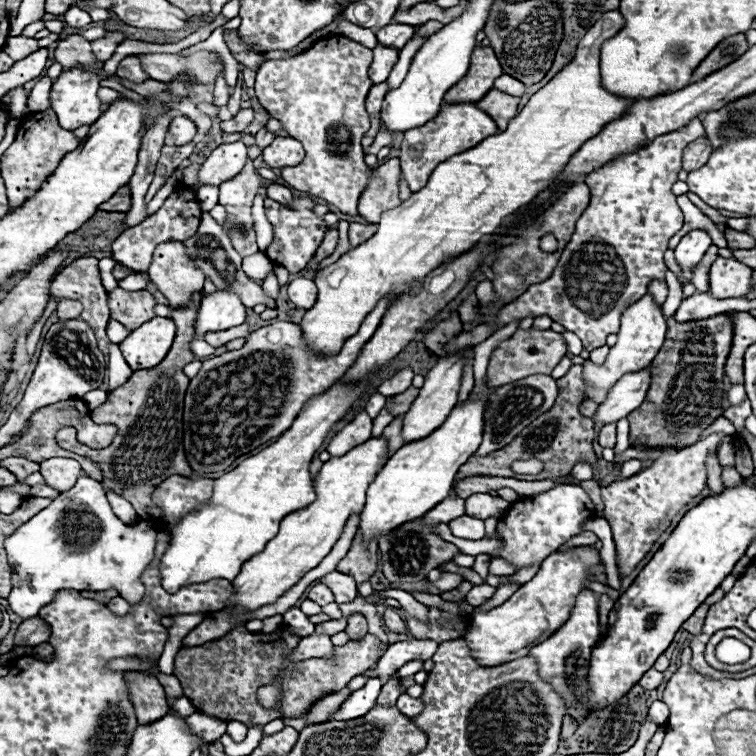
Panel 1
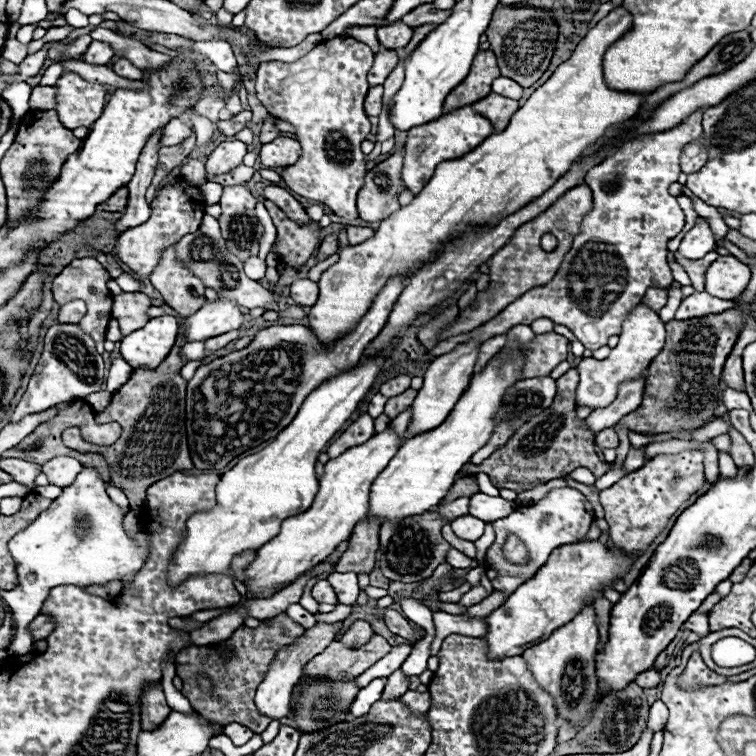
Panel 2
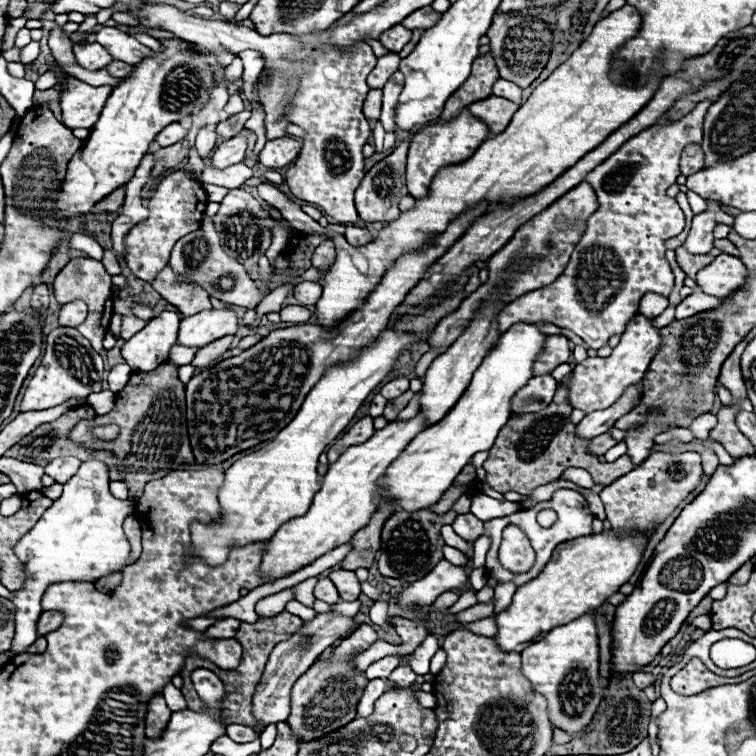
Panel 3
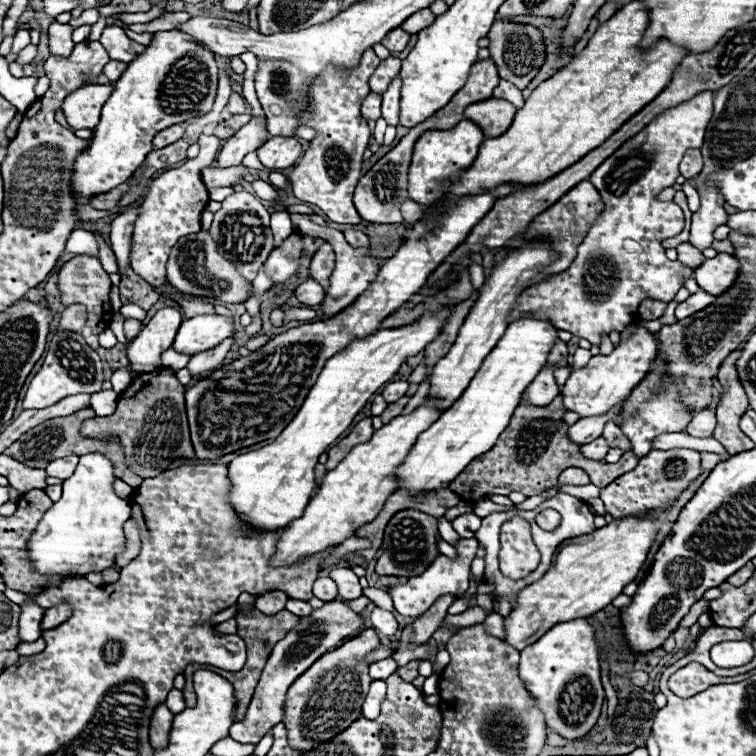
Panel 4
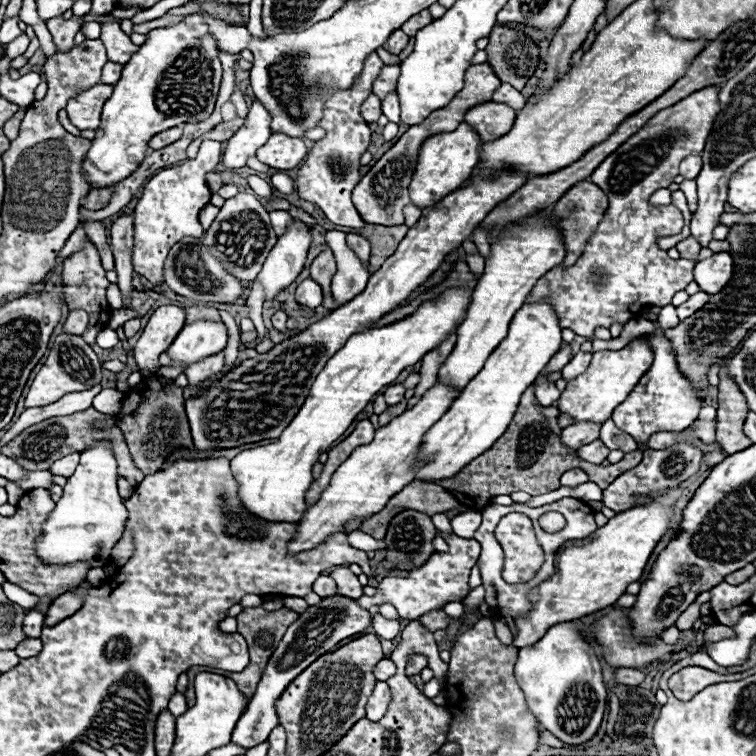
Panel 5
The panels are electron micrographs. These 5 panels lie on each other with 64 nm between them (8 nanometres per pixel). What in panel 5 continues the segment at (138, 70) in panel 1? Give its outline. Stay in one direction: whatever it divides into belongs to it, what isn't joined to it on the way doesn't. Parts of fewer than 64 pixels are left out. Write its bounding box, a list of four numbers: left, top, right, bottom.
[102,62,122,84]

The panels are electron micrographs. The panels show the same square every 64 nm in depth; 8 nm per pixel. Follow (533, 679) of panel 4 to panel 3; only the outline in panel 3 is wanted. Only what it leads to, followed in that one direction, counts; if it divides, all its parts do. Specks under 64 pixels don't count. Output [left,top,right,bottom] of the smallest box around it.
[522,614,602,734]

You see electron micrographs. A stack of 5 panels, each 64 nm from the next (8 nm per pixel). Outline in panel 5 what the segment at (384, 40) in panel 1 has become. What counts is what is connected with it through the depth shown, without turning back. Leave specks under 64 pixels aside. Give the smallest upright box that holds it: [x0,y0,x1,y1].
[384,30,408,54]

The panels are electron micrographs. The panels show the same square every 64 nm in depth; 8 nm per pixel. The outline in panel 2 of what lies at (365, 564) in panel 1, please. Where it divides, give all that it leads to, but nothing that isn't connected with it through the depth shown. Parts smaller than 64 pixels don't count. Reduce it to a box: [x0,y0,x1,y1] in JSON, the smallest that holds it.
[336,520,380,572]

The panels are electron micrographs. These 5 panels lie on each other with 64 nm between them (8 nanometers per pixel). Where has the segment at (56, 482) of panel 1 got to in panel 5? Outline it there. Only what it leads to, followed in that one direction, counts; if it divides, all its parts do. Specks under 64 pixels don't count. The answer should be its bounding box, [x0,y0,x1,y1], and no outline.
[50,452,80,478]

